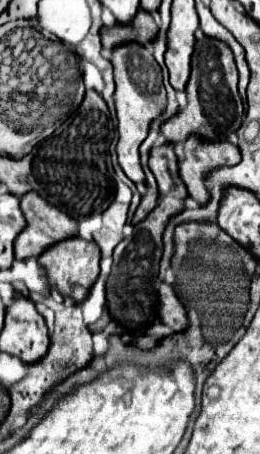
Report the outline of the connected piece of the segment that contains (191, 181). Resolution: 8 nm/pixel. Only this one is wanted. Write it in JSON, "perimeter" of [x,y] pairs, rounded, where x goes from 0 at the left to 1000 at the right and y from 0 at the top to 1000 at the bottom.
{"perimeter":[[[723,306],[708,315],[715,355],[692,355],[692,390],[723,403],[731,434],[785,456],[808,438],[792,416],[792,385],[831,368],[892,368],[923,359],[923,333],[885,311],[869,315],[769,315],[769,306]]]}

